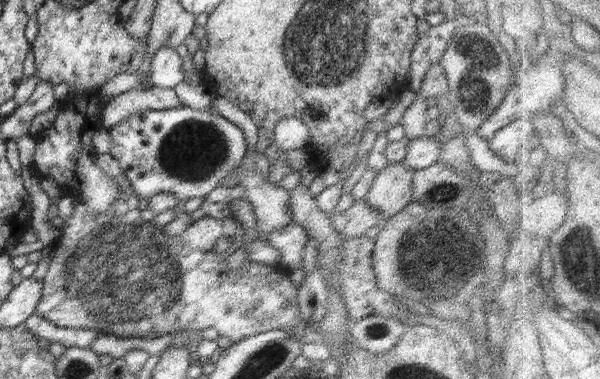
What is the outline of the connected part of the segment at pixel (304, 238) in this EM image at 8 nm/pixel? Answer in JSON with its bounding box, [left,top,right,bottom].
[262,223,311,271]

